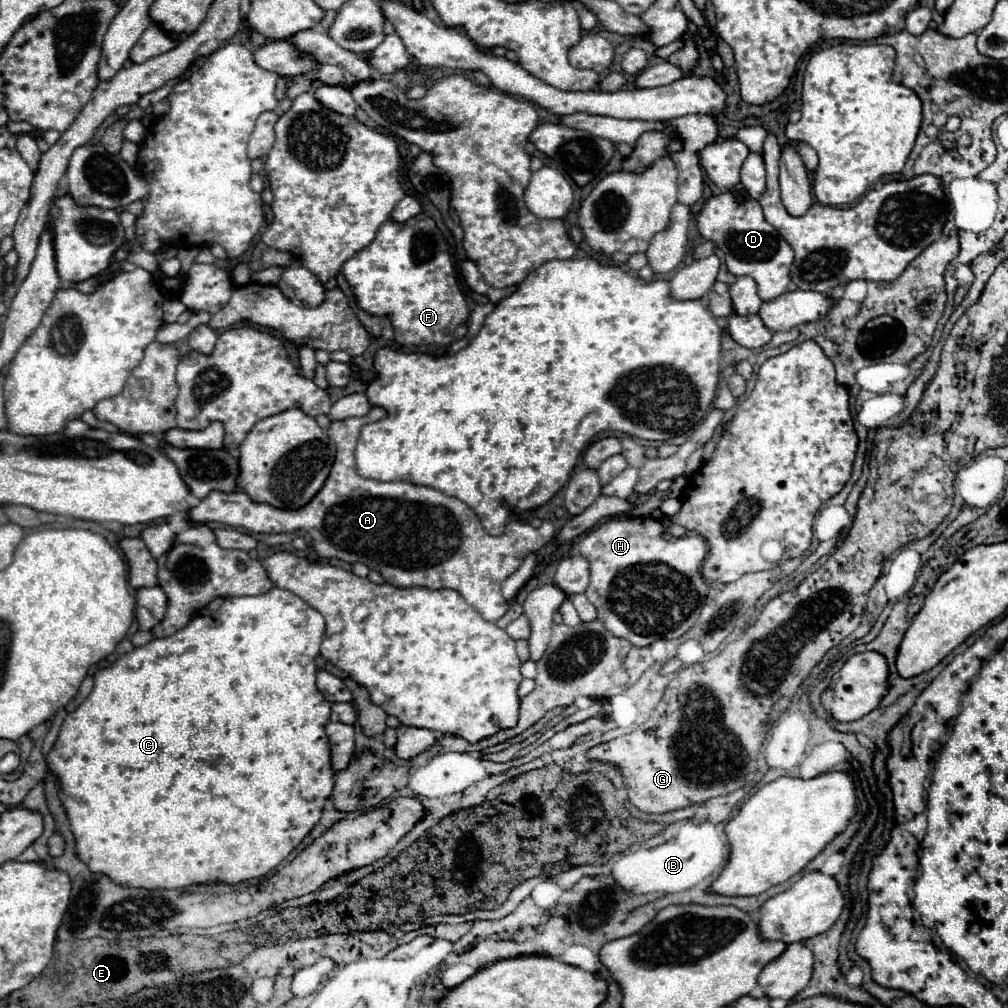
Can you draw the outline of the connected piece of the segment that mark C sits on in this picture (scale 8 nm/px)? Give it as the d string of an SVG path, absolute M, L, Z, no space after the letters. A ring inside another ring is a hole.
M271 589L255 597L227 597L213 615L193 617L171 637L153 639L143 647L135 647L131 653L121 655L111 667L99 669L93 677L93 691L77 711L65 717L59 737L47 755L47 765L55 773L59 787L63 787L63 805L83 863L87 863L91 871L109 875L115 883L147 889L183 889L193 883L233 885L263 877L275 869L321 819L323 805L333 791L335 771L331 767L329 739L325 735L331 703L315 685L315 657L319 653L323 633L325 619L317 609L309 607L303 599L289 591Z

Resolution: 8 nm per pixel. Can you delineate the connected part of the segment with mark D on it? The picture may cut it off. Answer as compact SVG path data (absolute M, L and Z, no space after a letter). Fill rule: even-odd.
M731 191L711 197L705 203L703 211L699 213L697 229L703 235L703 239L713 241L725 253L729 273L733 273L737 277L751 275L759 283L759 297L763 301L773 301L791 289L789 269L793 263L793 249L765 221L759 201L747 197L747 203L743 207L739 207L739 203L735 203L735 197L731 195Z

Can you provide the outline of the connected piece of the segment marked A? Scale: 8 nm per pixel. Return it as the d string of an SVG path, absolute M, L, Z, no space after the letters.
M373 407L365 417L333 421L329 427L331 441L337 445L337 457L321 491L299 509L277 509L269 503L255 503L245 491L223 495L213 491L197 507L191 509L195 523L225 523L245 527L253 533L295 533L319 529L319 555L335 557L347 563L365 563L379 571L387 583L395 587L429 587L455 589L463 599L487 621L501 619L509 603L501 595L501 583L519 569L531 551L543 549L555 537L551 521L541 527L519 521L513 513L503 535L489 535L481 527L471 507L445 493L415 485L411 481L383 483L365 479L355 469L355 445L363 425L379 421L387 415L383 407Z

